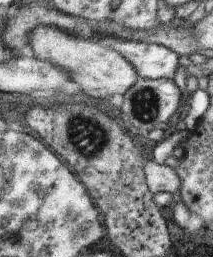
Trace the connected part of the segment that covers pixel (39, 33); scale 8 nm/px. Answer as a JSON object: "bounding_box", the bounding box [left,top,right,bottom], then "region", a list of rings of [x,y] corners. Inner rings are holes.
{"bounding_box":[25,25,138,100],"region":[[[36,25],[36,29],[32,29],[32,37],[28,37],[25,51],[33,54],[40,61],[52,63],[56,69],[66,71],[70,82],[76,83],[80,87],[80,93],[93,98],[106,100],[106,97],[110,97],[110,95],[123,95],[134,85],[138,77],[134,67],[112,47],[95,40],[68,35],[56,27],[44,27],[44,25],[38,27]]]}

